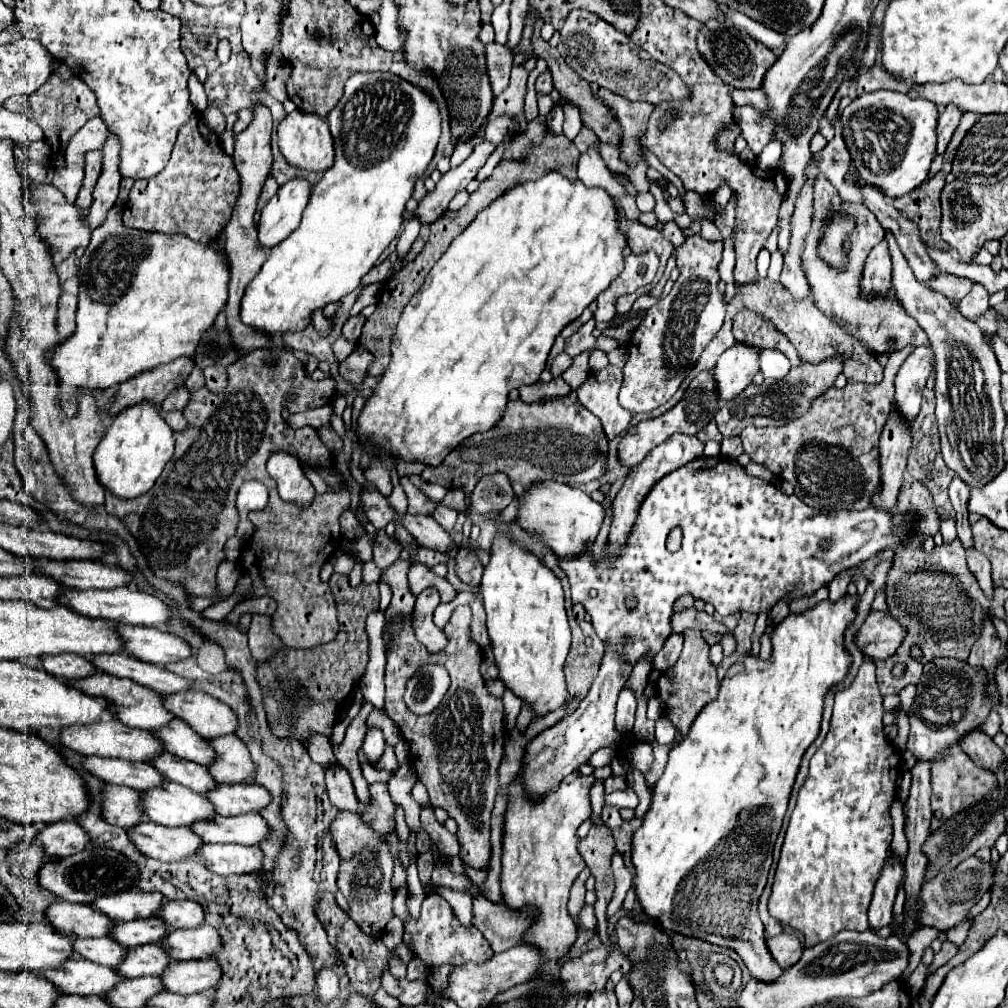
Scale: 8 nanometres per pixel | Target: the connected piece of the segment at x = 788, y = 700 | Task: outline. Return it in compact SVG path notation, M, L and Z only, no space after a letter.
M846 595L838 603L830 603L826 599L820 605L816 605L814 609L810 609L810 611L806 611L802 615L788 615L784 619L784 623L774 627L774 633L772 633L772 649L774 651L772 651L768 661L762 661L760 657L748 655L748 657L744 657L742 663L736 663L734 667L728 669L724 681L720 683L718 699L708 703L700 711L700 715L692 723L692 729L690 729L688 737L682 743L678 743L676 747L672 747L672 751L668 755L668 765L664 769L664 775L656 781L656 785L652 789L652 803L650 803L650 809L646 811L646 815L642 819L642 827L632 837L632 863L634 863L634 869L636 869L632 885L634 885L638 903L642 905L644 913L652 921L658 921L664 931L672 931L672 933L680 933L680 935L686 935L686 937L704 939L704 941L708 941L712 945L734 949L742 957L742 961L744 961L746 969L750 971L750 975L756 981L762 981L762 983L776 981L782 975L782 969L776 965L776 961L772 959L772 955L766 949L764 925L762 925L762 921L758 917L758 909L756 909L758 907L758 897L762 895L762 889L766 885L766 877L768 877L768 871L770 871L770 865L772 865L772 847L774 847L776 835L778 835L778 831L782 827L782 819L784 819L784 813L786 813L786 807L788 807L790 789L792 789L794 777L798 773L800 759L802 759L804 751L808 749L808 745L818 737L818 731L820 731L824 695L826 695L826 691L832 685L840 683L844 679L844 675L848 673L848 669L850 669L852 657L846 653L842 639L844 639L846 625L852 623L852 619L856 615L854 613L854 605L856 605L856 595Z

